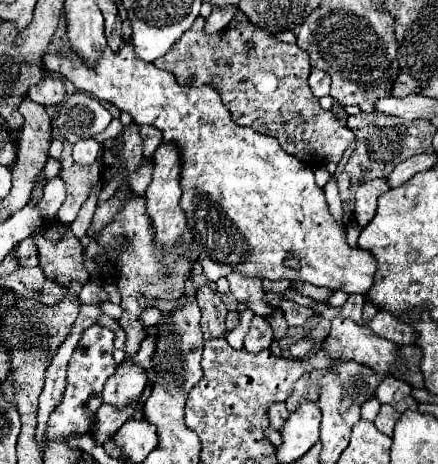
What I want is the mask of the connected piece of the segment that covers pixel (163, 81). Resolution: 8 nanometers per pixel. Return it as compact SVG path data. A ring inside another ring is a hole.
M123 43L119 51L111 51L109 47L105 47L95 65L83 61L73 49L63 49L59 53L47 51L41 57L41 69L63 75L79 91L91 93L91 97L107 101L119 111L127 111L139 125L153 125L161 129L165 141L179 145L183 157L181 207L187 215L187 223L197 245L203 271L211 281L227 277L229 273L241 273L249 277L261 275L273 281L307 281L311 285L329 287L335 291L341 289L345 293L369 293L373 285L375 257L371 257L367 251L355 251L347 245L345 229L331 217L325 193L315 183L313 169L307 163L285 153L281 145L269 135L261 135L249 127L233 123L229 109L223 105L215 89L207 85L177 85L171 73L157 69L153 63L139 61L131 43Z

